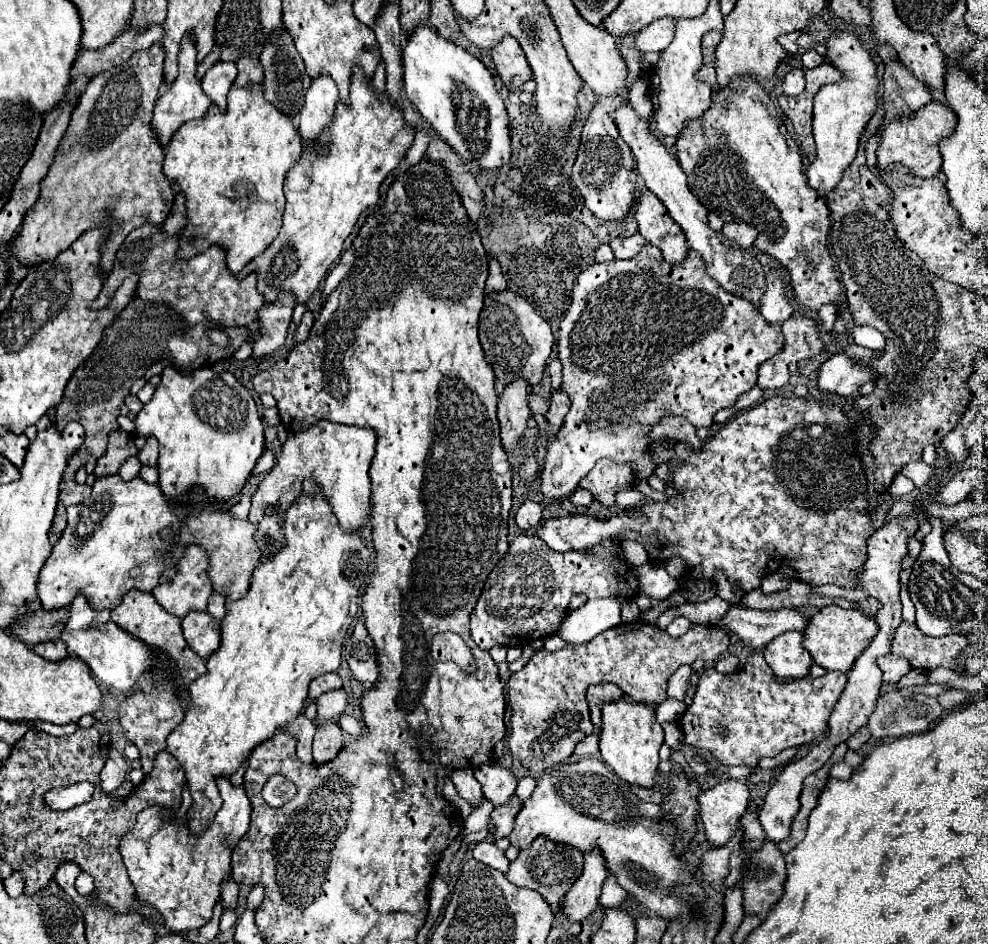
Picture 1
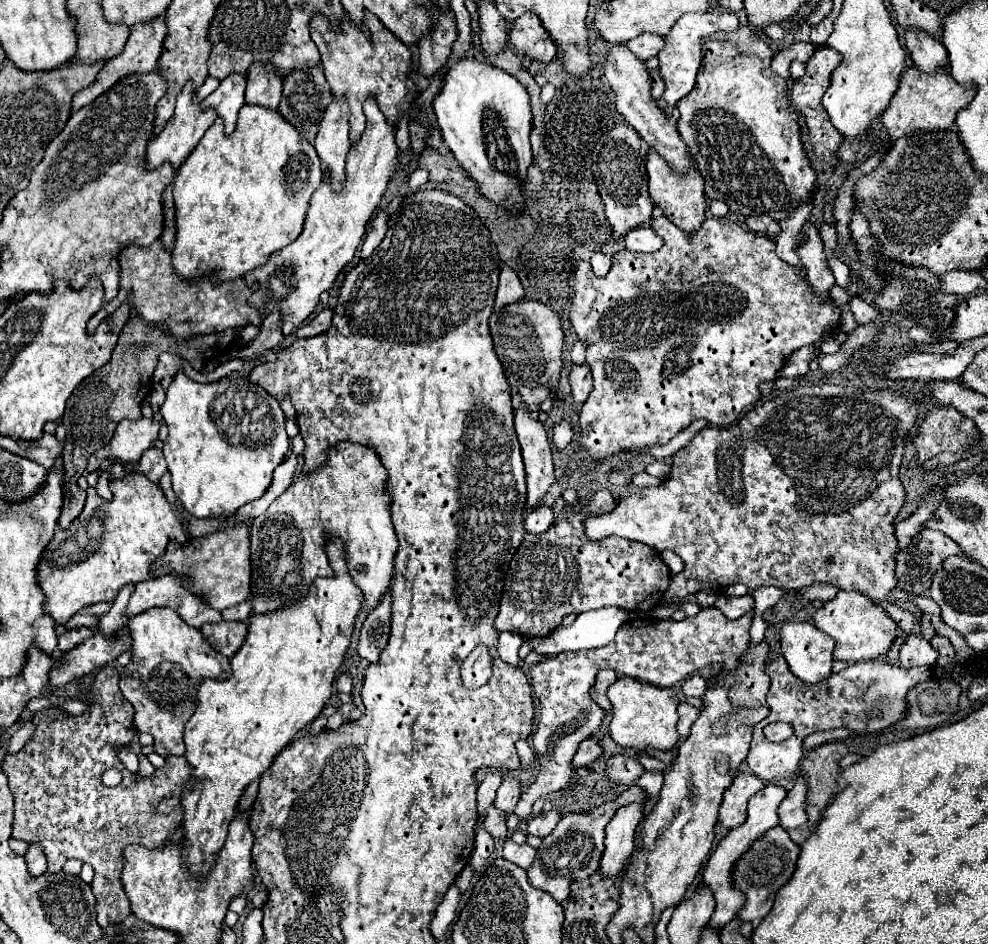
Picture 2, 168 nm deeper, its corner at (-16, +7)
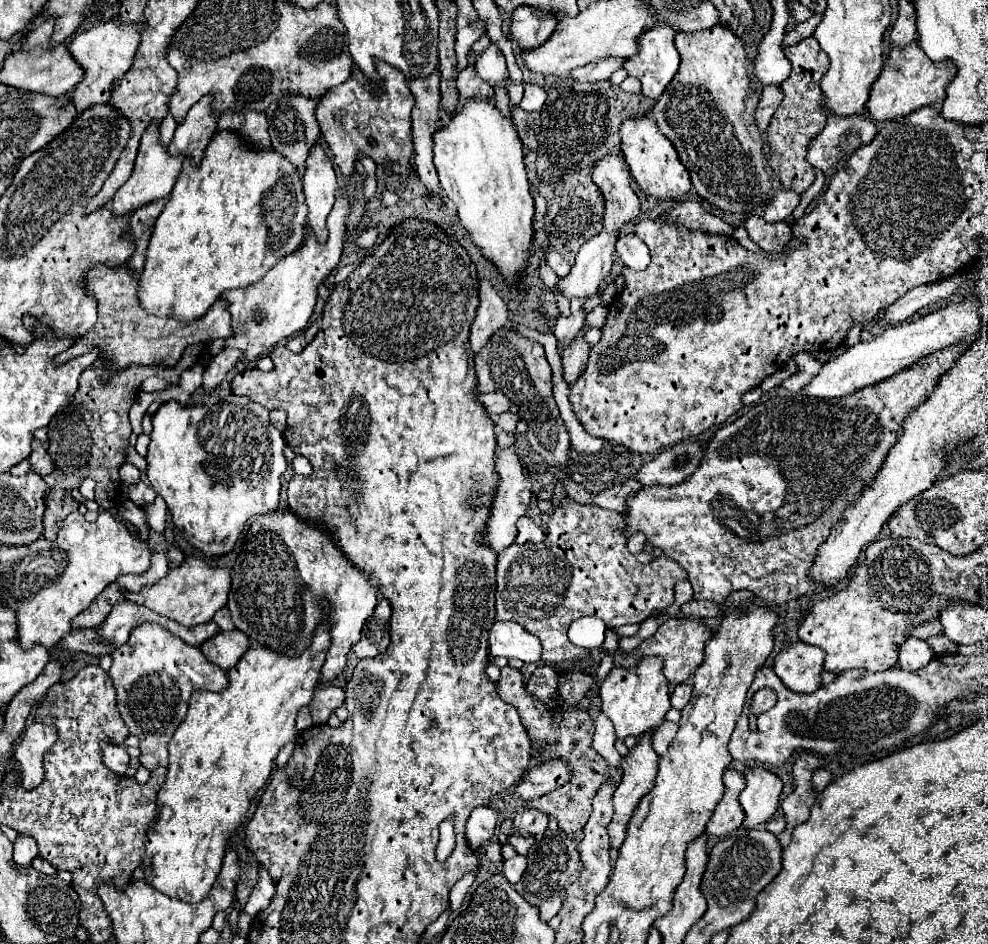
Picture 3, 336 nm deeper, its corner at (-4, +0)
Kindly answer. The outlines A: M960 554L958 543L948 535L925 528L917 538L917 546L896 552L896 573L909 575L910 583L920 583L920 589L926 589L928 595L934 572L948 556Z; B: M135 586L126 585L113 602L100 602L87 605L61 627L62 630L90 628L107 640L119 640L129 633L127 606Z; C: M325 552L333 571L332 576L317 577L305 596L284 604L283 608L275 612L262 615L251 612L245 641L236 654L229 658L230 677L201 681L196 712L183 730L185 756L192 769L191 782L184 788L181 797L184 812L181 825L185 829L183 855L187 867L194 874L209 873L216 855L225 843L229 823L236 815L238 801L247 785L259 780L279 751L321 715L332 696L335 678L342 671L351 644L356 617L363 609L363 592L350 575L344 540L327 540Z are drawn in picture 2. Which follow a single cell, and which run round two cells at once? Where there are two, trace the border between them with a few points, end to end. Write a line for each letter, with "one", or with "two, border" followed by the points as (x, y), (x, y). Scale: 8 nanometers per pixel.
A: one
B: two, border (113, 602), (111, 607), (96, 620), (95, 629)
C: one

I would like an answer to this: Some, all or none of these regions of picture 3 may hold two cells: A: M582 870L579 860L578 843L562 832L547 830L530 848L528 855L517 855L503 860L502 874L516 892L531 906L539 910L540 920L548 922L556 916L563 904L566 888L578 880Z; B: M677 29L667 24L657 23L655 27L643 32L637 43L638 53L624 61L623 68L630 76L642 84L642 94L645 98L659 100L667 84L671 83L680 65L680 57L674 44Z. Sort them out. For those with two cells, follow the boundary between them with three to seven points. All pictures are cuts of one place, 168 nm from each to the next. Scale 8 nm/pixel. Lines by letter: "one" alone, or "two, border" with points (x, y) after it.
A: two, border (525, 856), (525, 869), (515, 885)
B: one

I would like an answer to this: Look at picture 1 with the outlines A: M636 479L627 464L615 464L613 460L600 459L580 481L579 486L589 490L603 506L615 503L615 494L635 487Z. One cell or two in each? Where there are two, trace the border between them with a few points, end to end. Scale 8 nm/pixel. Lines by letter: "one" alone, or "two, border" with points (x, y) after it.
A: one

